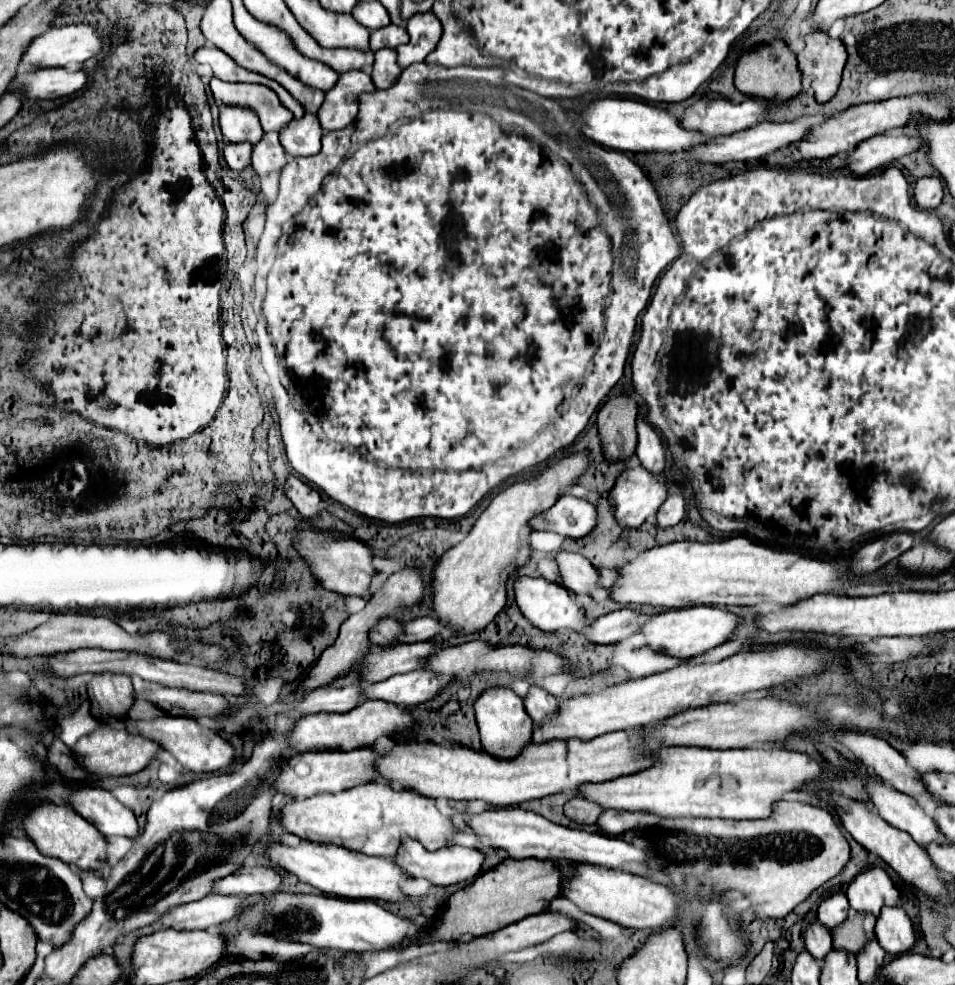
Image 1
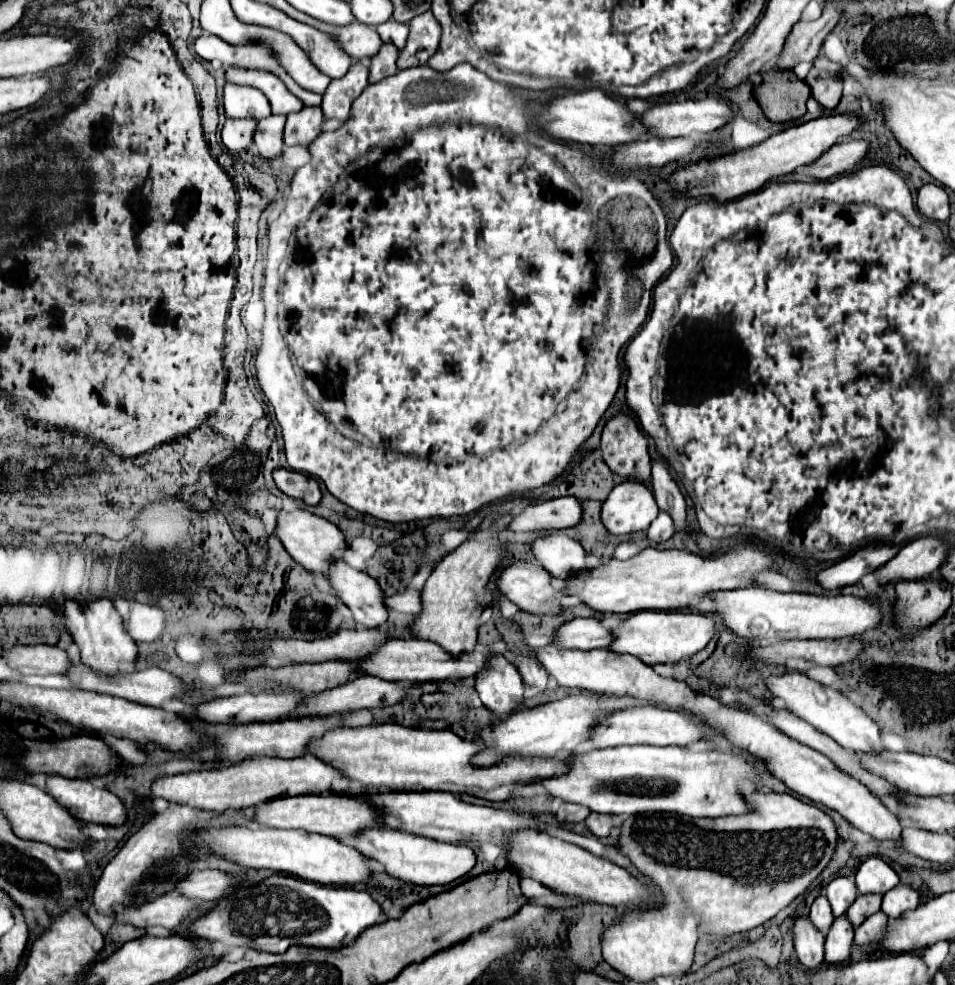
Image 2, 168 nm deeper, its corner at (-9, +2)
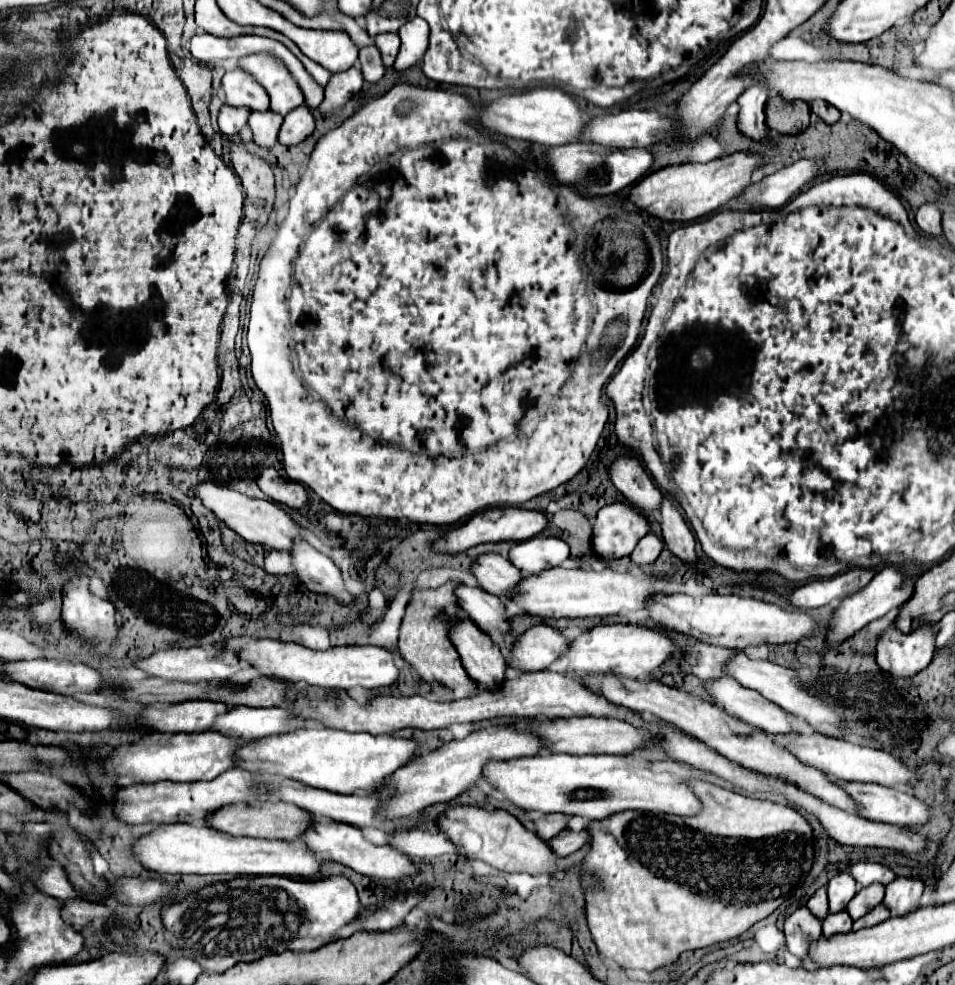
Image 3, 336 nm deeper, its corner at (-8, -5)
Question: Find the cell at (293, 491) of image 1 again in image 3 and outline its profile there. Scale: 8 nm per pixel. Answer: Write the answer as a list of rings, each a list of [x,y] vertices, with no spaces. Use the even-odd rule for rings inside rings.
[[[273,467],[261,469],[261,473],[257,475],[257,485],[269,499],[283,503],[287,507],[299,509],[307,503],[305,487],[295,481],[289,481],[287,477],[281,477]]]

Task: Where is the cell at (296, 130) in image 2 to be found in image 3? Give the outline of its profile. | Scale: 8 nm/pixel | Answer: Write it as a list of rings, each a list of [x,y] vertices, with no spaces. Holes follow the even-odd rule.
[[[299,105],[285,115],[285,121],[279,131],[279,143],[297,145],[305,137],[309,137],[313,133],[313,129],[315,129],[315,119],[313,119],[309,107]]]

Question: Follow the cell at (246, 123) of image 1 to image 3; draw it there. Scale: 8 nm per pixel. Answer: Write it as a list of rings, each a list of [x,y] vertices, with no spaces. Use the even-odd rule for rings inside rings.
[[[233,67],[223,77],[223,93],[225,103],[229,105],[243,105],[249,109],[267,109],[269,95],[267,91],[255,81],[253,75],[245,73],[241,67]]]

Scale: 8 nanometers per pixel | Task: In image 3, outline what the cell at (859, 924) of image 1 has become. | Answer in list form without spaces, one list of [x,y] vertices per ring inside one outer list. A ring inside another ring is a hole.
[[[873,883],[869,887],[863,887],[847,905],[847,913],[853,921],[863,917],[867,911],[871,911],[875,905],[879,905],[885,897],[885,887],[879,883]]]

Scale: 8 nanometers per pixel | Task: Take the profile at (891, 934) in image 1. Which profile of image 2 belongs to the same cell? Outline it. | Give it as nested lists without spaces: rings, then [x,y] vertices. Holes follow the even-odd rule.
[[[896,886],[896,890],[890,890],[888,894],[884,894],[882,900],[882,912],[888,916],[888,920],[898,920],[902,918],[904,912],[908,910],[916,910],[920,904],[920,896],[916,890],[912,890],[910,886]]]

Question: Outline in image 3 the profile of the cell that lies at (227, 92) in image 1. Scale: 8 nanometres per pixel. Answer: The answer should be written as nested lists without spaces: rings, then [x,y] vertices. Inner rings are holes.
[[[269,53],[247,55],[239,59],[239,67],[251,73],[265,87],[275,113],[285,115],[287,111],[295,109],[295,105],[303,105],[303,93],[297,81],[277,57],[271,57]]]

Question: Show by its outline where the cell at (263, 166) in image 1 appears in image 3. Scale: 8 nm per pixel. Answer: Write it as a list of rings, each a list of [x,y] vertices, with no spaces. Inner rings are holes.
[[[271,109],[267,111],[251,111],[249,115],[249,127],[253,131],[253,141],[259,147],[271,149],[277,143],[279,125],[283,123],[283,117]]]

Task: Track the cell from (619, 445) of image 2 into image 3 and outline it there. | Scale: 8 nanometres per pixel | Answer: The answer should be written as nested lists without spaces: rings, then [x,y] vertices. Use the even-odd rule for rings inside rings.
[[[619,457],[611,465],[611,481],[625,499],[645,515],[657,515],[663,503],[663,493],[653,479],[643,471],[635,457]]]

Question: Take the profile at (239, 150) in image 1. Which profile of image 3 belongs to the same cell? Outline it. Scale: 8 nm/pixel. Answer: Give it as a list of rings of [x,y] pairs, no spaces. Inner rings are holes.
[[[223,105],[219,109],[219,129],[225,133],[225,135],[235,135],[239,133],[239,129],[247,123],[247,117],[249,117],[249,109],[247,107],[231,107],[231,105]]]

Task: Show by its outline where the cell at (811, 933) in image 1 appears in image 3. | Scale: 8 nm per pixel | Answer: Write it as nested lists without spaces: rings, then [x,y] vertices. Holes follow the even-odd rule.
[[[819,887],[811,895],[811,899],[807,901],[807,907],[811,909],[811,913],[815,913],[815,917],[825,919],[825,915],[829,913],[829,907],[827,907],[827,887]]]

